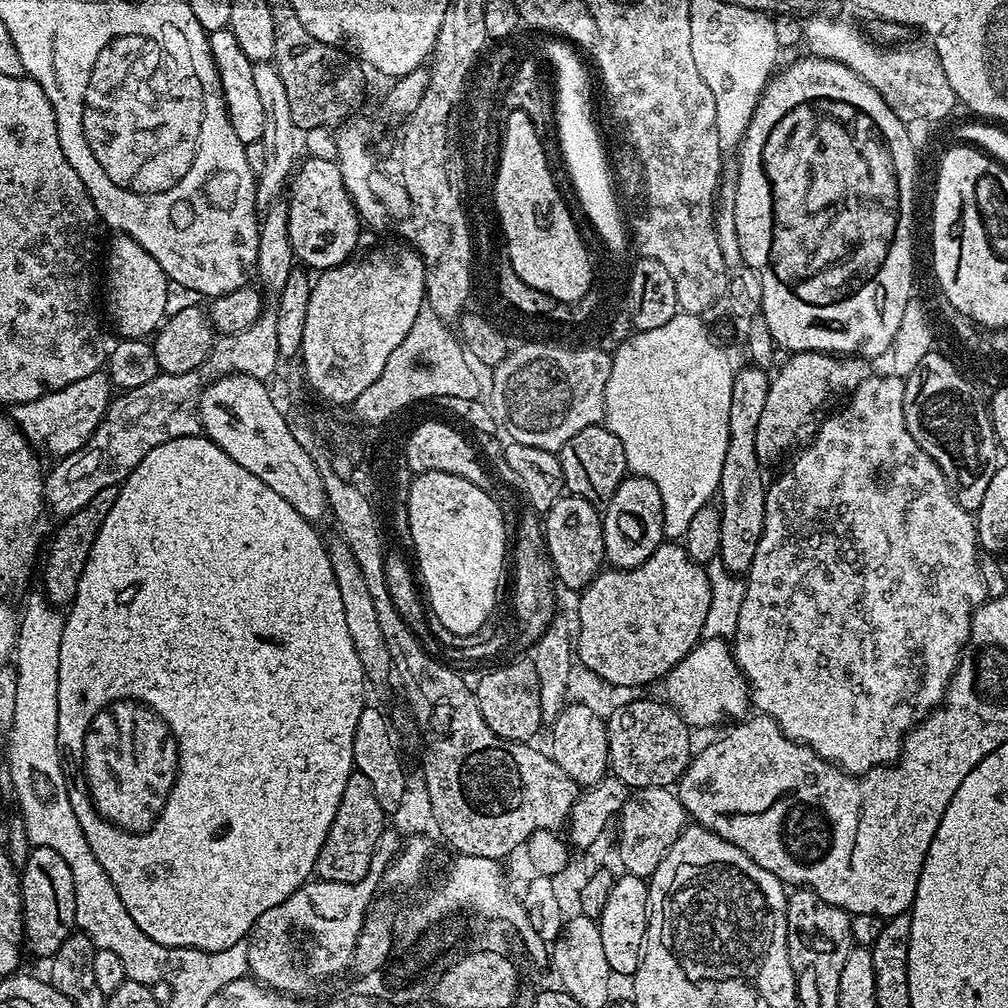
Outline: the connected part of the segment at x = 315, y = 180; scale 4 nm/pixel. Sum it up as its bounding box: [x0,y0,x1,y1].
[286,156,360,270]

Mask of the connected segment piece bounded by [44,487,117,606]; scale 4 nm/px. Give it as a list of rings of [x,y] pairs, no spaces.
[[[115,487],[99,490],[90,498],[90,502],[86,506],[82,506],[80,510],[75,510],[69,516],[63,517],[59,521],[60,529],[52,536],[52,541],[47,541],[46,552],[48,548],[48,557],[44,560],[44,592],[47,603],[53,606],[71,605],[72,600],[76,597],[78,590],[78,578],[82,578],[82,570],[86,570],[86,562],[90,558],[90,550],[94,546],[94,538],[98,538],[98,530],[102,530],[102,522],[106,522],[106,514],[110,514],[110,510],[116,501],[117,489]]]

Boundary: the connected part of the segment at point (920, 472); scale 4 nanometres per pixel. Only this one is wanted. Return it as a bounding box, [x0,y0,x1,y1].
[734,374,986,774]

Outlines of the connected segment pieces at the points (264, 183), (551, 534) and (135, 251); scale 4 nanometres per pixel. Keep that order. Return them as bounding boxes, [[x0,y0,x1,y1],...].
[[254,60,301,210],[542,494,605,592],[104,234,170,340]]

